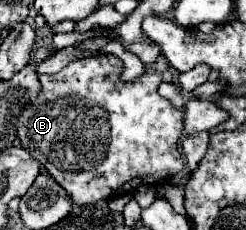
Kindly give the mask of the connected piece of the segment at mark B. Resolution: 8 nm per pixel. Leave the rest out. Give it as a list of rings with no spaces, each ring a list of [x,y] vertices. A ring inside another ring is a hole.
[[[100,55],[70,61],[54,75],[40,75],[42,91],[34,101],[28,101],[16,121],[16,137],[20,145],[40,161],[40,165],[70,193],[76,205],[90,205],[110,199],[118,193],[128,193],[138,185],[158,185],[184,171],[184,155],[178,149],[182,135],[182,111],[174,109],[158,95],[162,75],[146,71],[138,79],[122,81],[124,63],[114,55]]]

